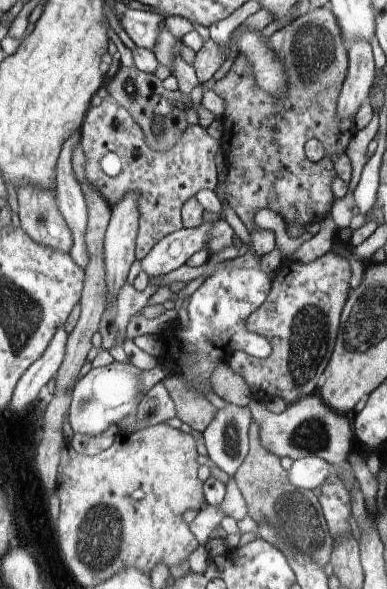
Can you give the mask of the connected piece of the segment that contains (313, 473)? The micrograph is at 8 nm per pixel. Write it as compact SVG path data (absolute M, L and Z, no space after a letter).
M306 456L293 460L290 469L287 470L288 482L294 488L308 488L313 492L330 476L331 466L324 459L317 456Z

